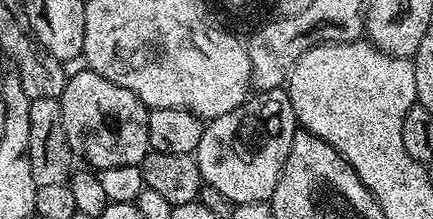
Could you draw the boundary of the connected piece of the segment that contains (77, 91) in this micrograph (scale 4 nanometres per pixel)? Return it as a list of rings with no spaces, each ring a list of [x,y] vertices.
[[[82,70],[68,77],[59,98],[63,114],[63,130],[74,157],[86,160],[93,170],[111,166],[140,165],[149,147],[149,113],[144,102],[131,90],[103,78],[99,74]]]

